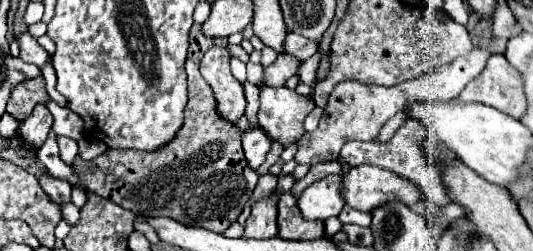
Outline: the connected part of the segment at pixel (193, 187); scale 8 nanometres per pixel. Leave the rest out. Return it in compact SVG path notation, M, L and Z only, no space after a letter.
M193 24L185 62L189 76L189 102L185 106L185 124L177 136L165 148L155 152L107 150L91 162L71 164L79 178L77 188L83 192L97 192L97 196L109 198L137 216L165 216L217 234L237 220L251 198L259 176L245 164L239 128L217 116L213 92L199 72L199 60L211 46L213 40L201 34L201 24Z

